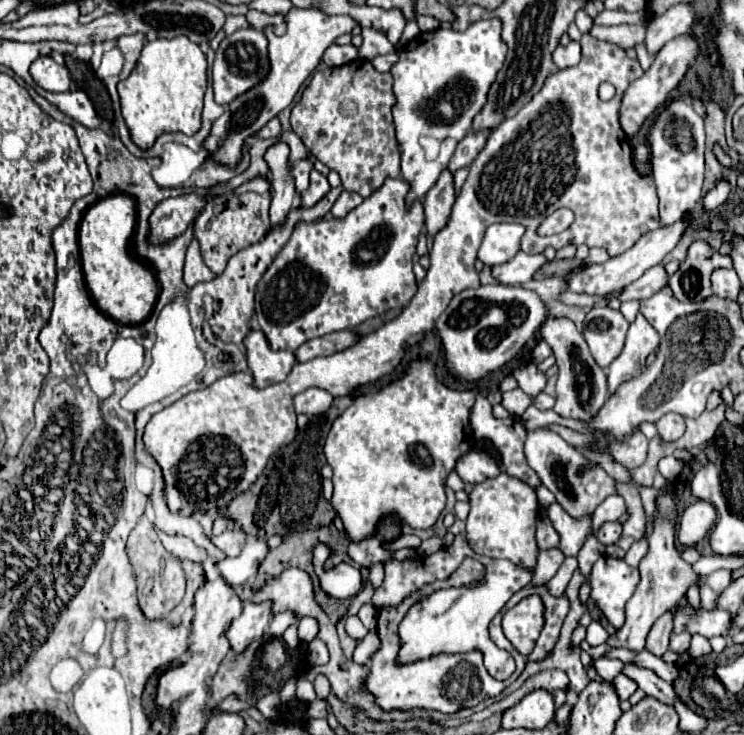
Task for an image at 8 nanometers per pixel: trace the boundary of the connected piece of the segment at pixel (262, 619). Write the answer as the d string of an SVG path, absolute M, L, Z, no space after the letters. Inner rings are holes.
M246 602L240 618L228 630L228 640L234 650L244 650L252 640L262 638L264 628L272 622L272 602Z

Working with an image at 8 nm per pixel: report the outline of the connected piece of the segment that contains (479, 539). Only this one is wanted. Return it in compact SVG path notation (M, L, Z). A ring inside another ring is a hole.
M502 472L496 478L476 484L468 494L468 504L470 514L466 520L466 538L476 554L490 558L506 558L524 568L536 566L538 546L534 534L540 506L532 488Z

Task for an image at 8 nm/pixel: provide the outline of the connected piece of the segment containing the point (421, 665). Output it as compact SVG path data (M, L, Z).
M404 598L400 604L396 606L384 606L378 612L378 636L382 640L382 648L380 652L376 652L372 656L370 662L370 676L368 676L368 690L376 696L376 702L384 708L384 710L410 710L410 708L426 708L426 710L438 710L442 714L454 714L462 708L470 708L476 706L478 702L486 700L488 696L494 698L498 696L506 686L510 686L524 670L528 658L520 656L520 652L516 652L516 648L512 648L510 640L504 636L502 632L502 616L504 610L498 612L494 616L494 620L490 622L490 640L498 646L498 648L506 648L514 660L516 660L516 672L510 680L506 682L498 682L494 680L488 670L484 668L482 662L482 652L472 650L472 652L462 652L462 654L436 654L432 658L426 660L416 660L412 664L398 664L398 622L402 620L404 612L410 608L412 598Z

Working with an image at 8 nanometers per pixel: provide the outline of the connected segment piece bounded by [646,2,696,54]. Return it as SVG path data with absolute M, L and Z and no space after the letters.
M674 4L662 16L654 16L648 24L646 48L650 54L656 54L668 40L686 34L694 28L696 8L692 4Z

